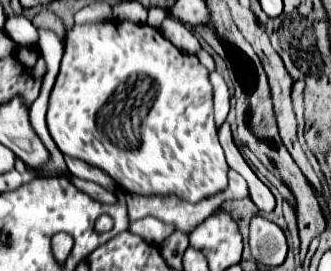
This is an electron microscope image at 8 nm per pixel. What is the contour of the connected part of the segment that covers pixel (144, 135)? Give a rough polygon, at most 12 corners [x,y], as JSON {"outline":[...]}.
{"outline":[[149,24],[67,34],[47,126],[135,194],[227,188],[209,70]]}

